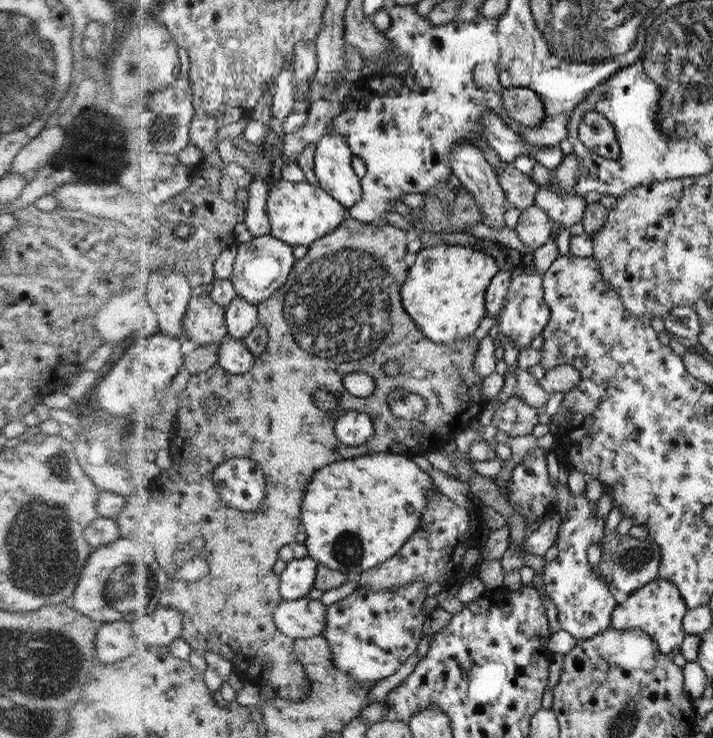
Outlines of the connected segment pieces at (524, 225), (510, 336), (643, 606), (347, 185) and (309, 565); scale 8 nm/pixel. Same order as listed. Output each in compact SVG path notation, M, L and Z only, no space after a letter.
M533 205L522 211L514 230L520 241L526 246L537 249L550 239L553 232L553 222L548 219L546 212Z
M538 273L522 274L512 279L496 323L500 330L500 337L512 343L518 350L530 347L532 340L537 336L542 336L544 329L550 324L551 307L547 305L544 294L543 276Z
M656 578L642 589L635 590L627 600L615 606L611 627L615 627L616 630L643 630L659 643L660 650L664 651L664 654L675 653L687 636L683 626L687 610L687 603L679 587L668 579Z
M327 134L318 144L316 172L321 186L351 210L364 199L363 178L354 170L355 152L341 134Z
M311 556L287 564L287 568L281 574L283 597L286 601L306 598L314 590L320 565L321 563Z

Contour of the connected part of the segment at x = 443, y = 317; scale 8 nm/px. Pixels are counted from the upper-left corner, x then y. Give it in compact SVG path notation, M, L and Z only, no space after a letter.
M441 244L422 247L416 254L416 262L403 286L403 303L408 314L415 319L424 337L434 343L464 342L472 338L472 332L478 328L480 320L486 316L484 310L484 292L492 277L498 273L498 266L492 256L462 245Z

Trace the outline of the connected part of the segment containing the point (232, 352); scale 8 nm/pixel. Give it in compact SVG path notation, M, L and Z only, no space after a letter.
M233 338L221 346L219 364L232 374L246 374L255 368L256 363L257 356L244 340Z

